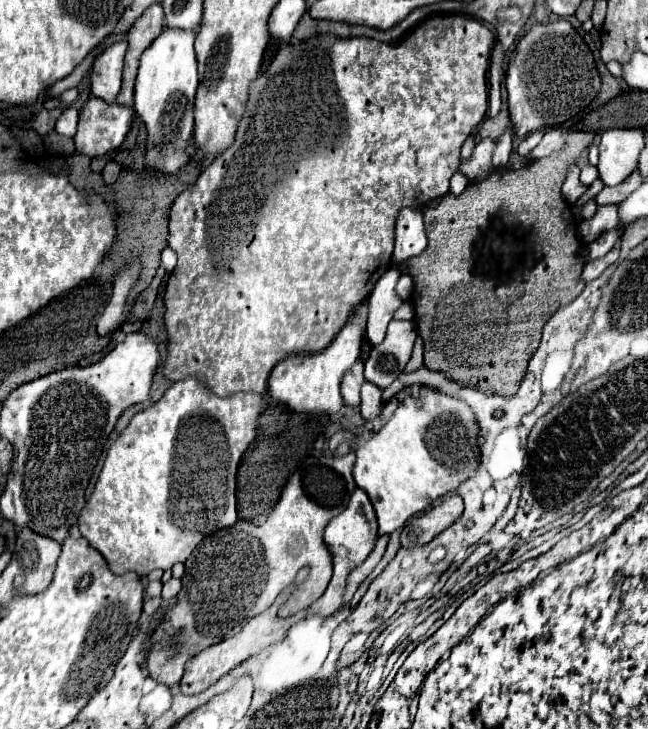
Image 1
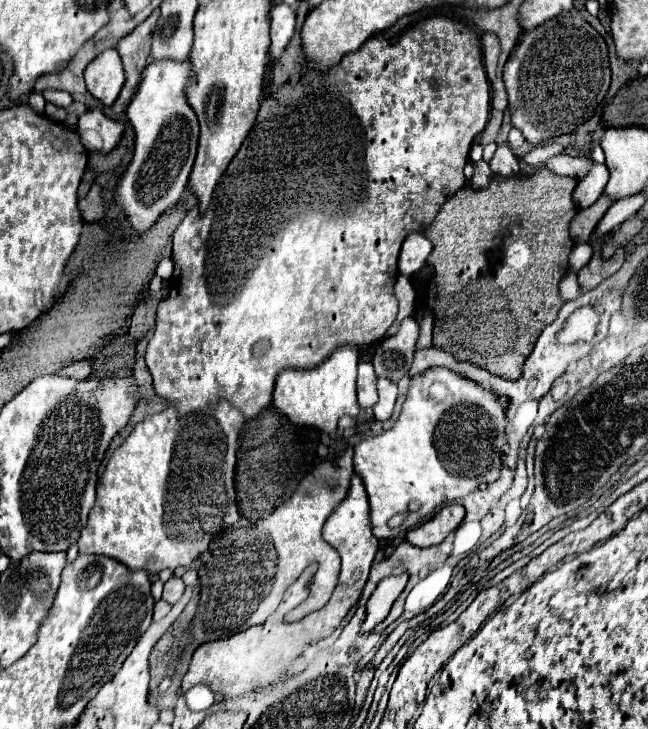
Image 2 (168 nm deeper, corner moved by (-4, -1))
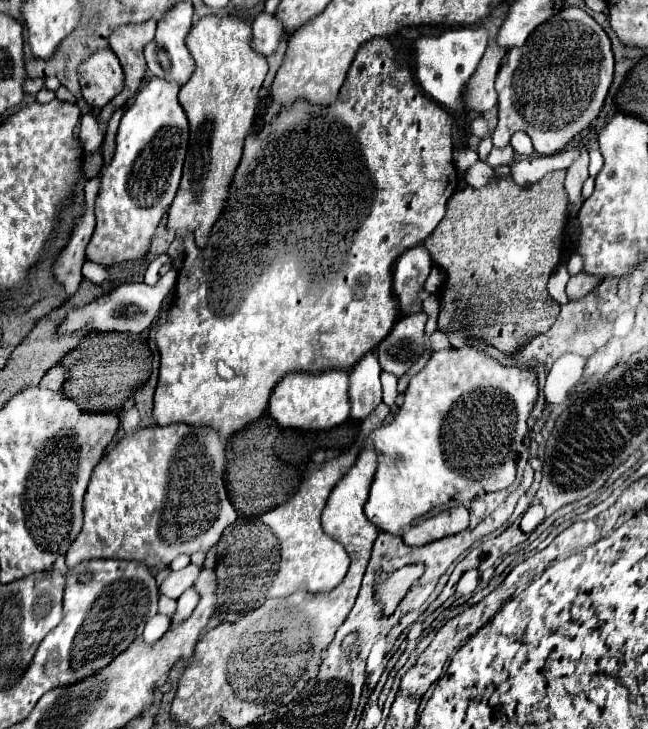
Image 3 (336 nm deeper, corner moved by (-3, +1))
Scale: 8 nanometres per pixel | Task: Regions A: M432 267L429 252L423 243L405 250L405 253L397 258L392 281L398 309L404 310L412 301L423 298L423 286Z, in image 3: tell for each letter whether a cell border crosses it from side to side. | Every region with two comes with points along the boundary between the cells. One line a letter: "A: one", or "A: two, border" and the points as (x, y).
A: one

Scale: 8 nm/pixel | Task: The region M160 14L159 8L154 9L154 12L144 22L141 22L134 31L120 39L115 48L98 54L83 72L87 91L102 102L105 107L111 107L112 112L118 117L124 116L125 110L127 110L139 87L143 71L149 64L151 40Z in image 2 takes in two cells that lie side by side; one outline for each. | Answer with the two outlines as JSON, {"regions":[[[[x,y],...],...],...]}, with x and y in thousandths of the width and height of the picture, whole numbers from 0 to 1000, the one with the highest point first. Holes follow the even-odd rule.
{"regions":[[[[245,11],[238,12],[238,16],[222,30],[185,53],[177,63],[193,100],[191,119],[171,147],[173,154],[182,160],[191,159],[193,151],[215,119],[221,97],[230,88],[233,55],[247,19]]],[[[177,66],[151,74],[131,97],[134,125],[160,145],[173,147],[193,114],[193,100],[182,70]]]]}

